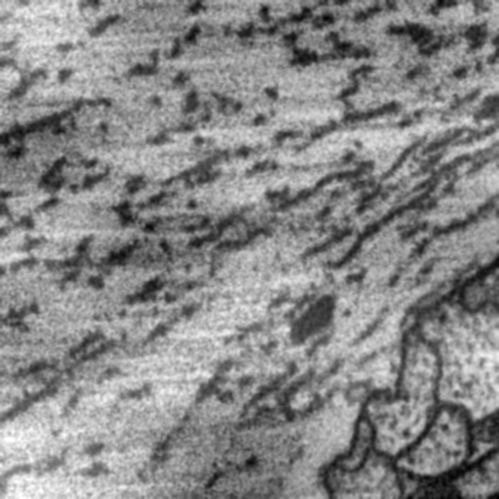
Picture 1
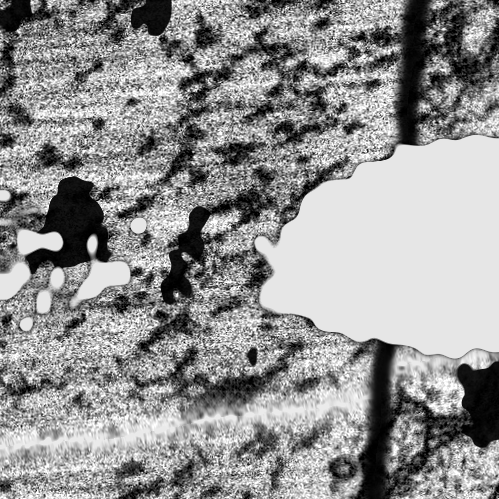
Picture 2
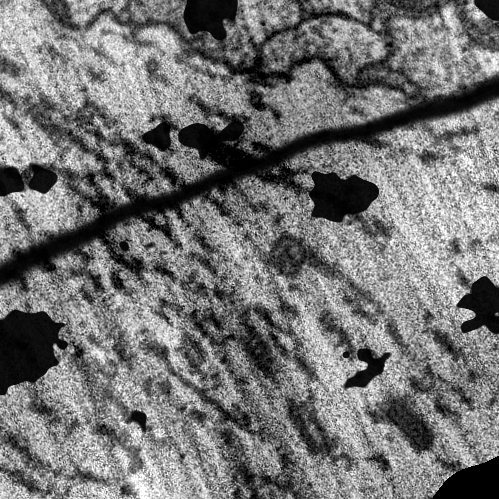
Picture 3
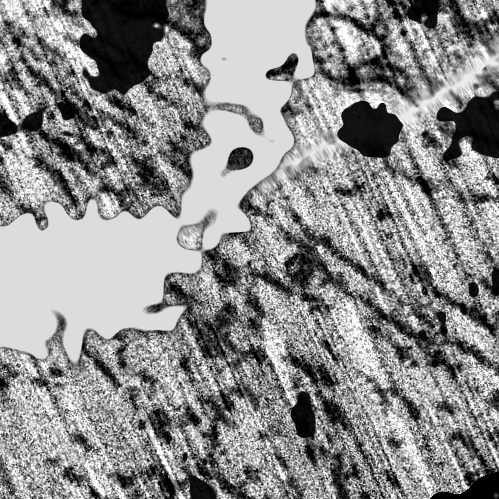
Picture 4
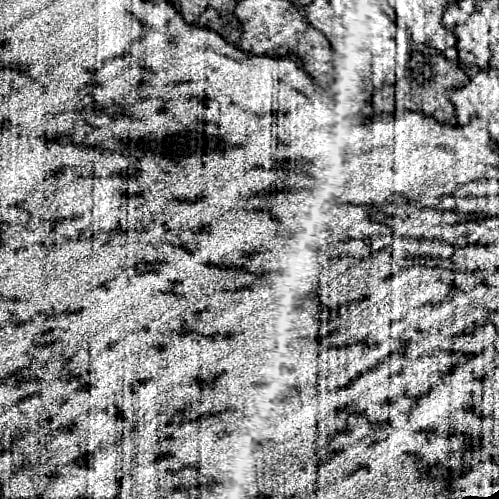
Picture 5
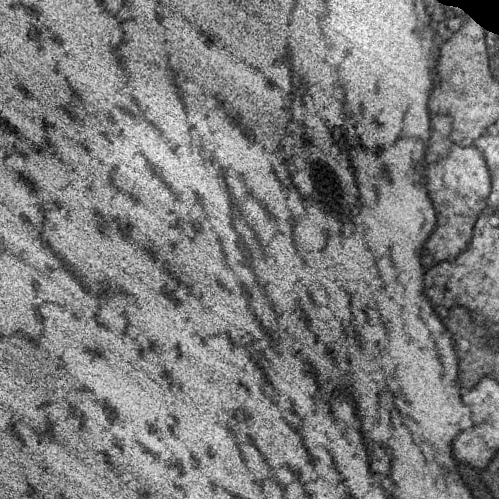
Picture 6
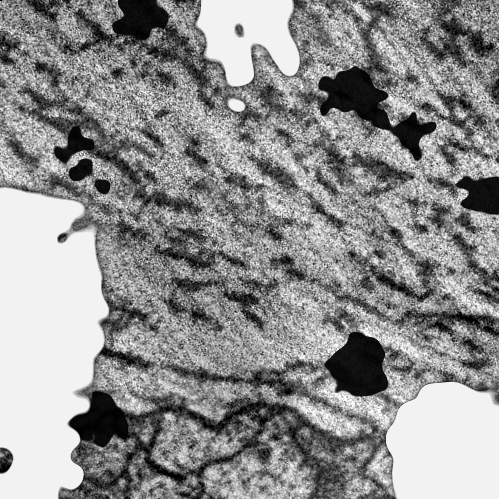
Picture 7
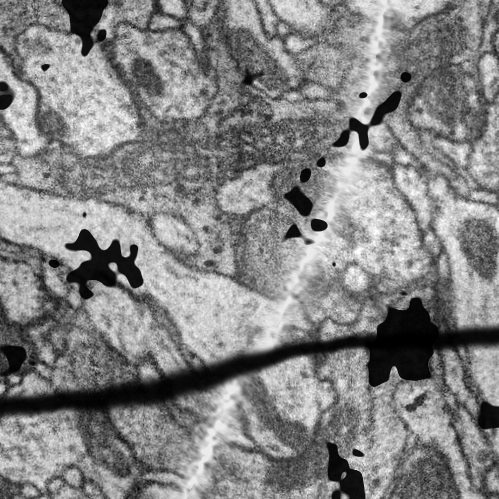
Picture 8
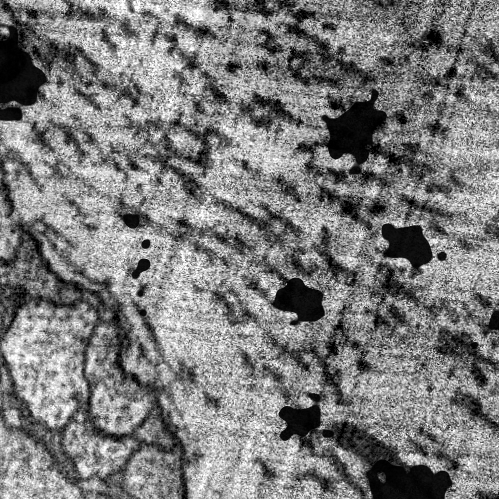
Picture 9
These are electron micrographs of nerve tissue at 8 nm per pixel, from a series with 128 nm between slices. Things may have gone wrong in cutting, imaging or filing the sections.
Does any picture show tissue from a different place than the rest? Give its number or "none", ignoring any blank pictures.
8

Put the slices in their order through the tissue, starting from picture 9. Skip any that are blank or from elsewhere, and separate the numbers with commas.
9, 7, 2, 5, 6, 1, 4, 3

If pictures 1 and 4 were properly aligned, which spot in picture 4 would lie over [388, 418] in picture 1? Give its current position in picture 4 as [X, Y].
[340, 61]

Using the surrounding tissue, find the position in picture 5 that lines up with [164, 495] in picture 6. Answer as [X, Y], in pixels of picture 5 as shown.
[440, 432]

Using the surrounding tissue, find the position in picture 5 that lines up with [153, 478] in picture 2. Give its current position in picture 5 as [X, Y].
[17, 129]

